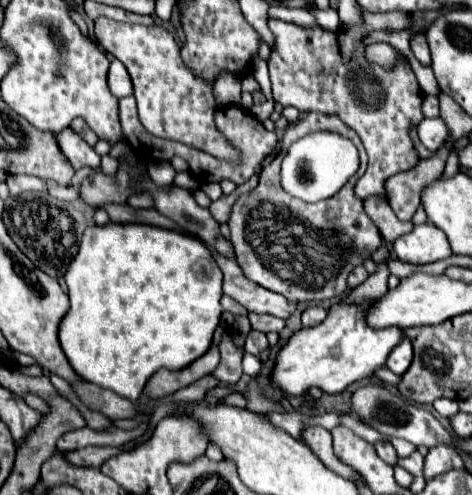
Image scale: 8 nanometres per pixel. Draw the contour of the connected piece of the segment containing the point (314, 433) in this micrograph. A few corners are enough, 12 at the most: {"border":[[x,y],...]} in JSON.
{"border":[[308,426],[304,444],[330,470],[360,476],[332,452],[332,434],[322,426]]}

